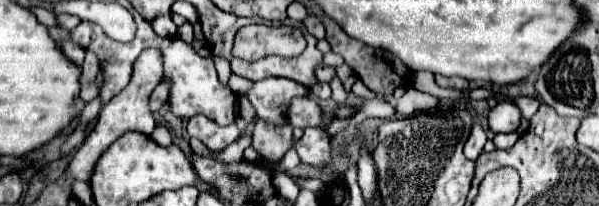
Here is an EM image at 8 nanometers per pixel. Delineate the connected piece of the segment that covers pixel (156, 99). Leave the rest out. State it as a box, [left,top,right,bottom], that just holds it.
[150,81,170,111]

